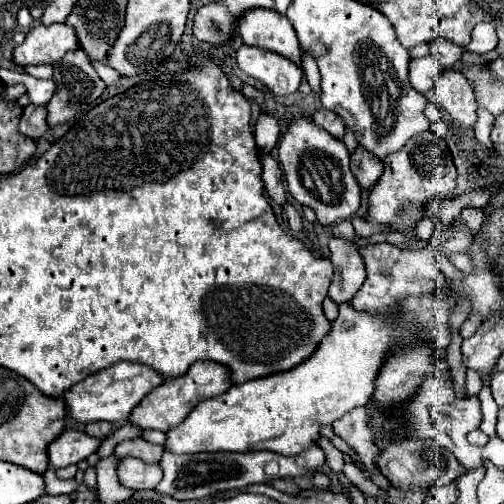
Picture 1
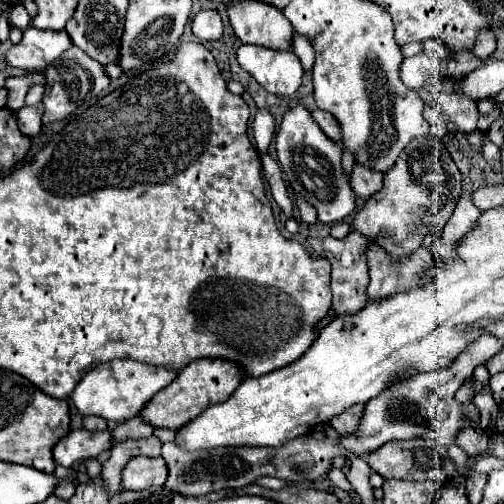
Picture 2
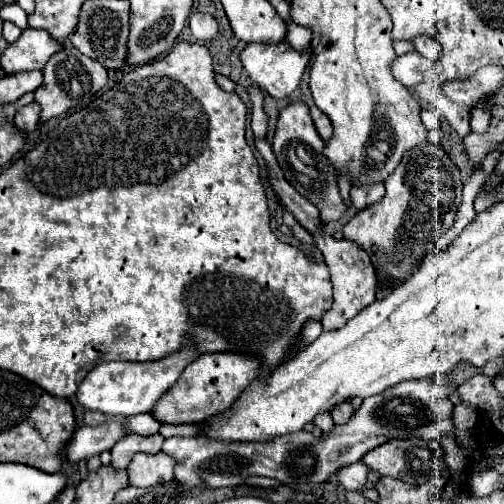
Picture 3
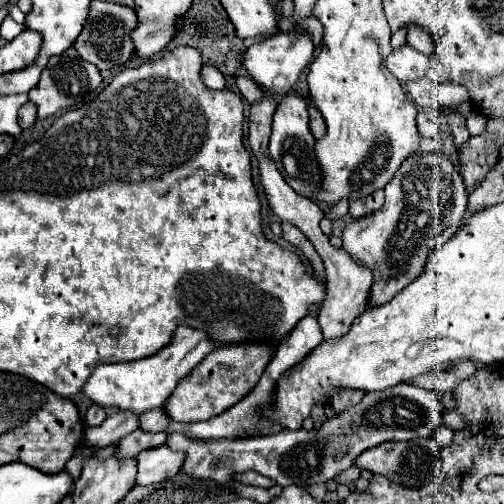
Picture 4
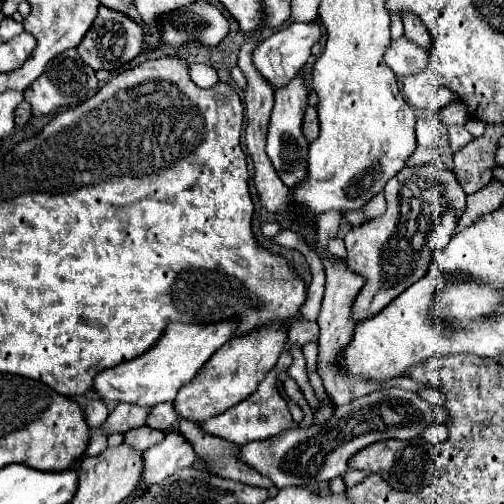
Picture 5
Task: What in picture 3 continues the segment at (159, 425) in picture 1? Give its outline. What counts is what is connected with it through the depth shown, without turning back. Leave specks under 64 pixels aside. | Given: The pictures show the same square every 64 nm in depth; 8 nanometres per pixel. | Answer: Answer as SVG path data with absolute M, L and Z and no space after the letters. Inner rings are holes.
M200 354L184 368L174 388L170 388L152 408L152 416L162 424L198 424L204 418L230 408L240 392L258 376L260 362L238 354Z

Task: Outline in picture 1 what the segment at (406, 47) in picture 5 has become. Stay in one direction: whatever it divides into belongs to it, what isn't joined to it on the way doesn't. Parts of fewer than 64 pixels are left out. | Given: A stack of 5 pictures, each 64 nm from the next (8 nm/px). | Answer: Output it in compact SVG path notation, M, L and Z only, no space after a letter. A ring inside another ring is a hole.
M432 56L414 58L410 62L410 84L418 92L428 94L428 92L432 92L432 84L436 84L436 76L440 70L442 70L442 66L436 64L436 60L432 60Z

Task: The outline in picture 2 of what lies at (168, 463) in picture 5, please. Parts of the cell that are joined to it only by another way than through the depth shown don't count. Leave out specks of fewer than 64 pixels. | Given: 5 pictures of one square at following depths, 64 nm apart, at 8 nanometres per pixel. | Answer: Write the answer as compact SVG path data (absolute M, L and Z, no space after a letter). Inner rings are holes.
M136 456L128 460L122 472L122 486L126 490L144 490L150 486L162 486L168 476L166 462L162 458Z

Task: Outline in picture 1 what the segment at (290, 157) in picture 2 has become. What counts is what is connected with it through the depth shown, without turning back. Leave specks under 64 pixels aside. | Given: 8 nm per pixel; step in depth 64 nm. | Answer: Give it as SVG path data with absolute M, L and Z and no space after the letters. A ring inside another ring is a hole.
M298 116L280 140L278 158L290 196L300 206L312 208L322 226L346 220L360 208L360 186L350 170L350 152L346 144L318 128L314 122Z

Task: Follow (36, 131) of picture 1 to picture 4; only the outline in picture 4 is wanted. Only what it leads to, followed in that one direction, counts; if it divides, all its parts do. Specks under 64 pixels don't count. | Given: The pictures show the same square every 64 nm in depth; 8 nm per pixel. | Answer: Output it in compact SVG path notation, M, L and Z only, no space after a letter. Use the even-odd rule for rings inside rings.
M26 102L26 104L20 108L20 112L18 112L18 124L20 124L24 130L28 130L28 128L32 128L34 120L36 120L36 104Z

